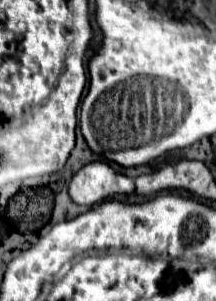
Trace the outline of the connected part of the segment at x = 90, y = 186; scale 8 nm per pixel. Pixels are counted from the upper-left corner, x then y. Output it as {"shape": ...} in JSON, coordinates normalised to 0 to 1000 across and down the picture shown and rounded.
{"shape":[[[421,538],[384,551],[319,605],[319,651],[375,684],[468,678],[523,651],[597,651],[616,631],[616,598],[579,578],[542,578],[495,538]]]}

